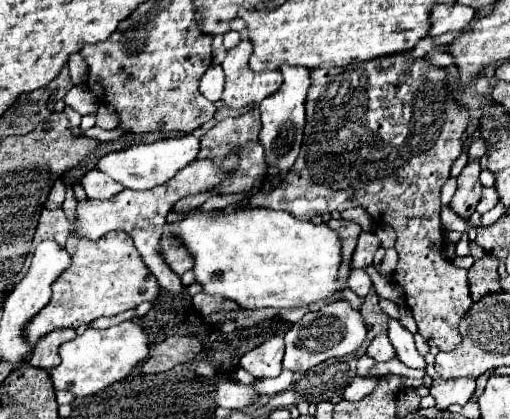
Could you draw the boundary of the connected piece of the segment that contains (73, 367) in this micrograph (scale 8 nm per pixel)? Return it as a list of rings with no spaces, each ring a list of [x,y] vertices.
[[[127,320],[107,330],[87,328],[85,334],[65,342],[59,348],[59,356],[61,364],[49,370],[55,390],[69,390],[73,396],[89,396],[123,380],[133,366],[143,362],[149,356],[149,338],[137,322]]]

